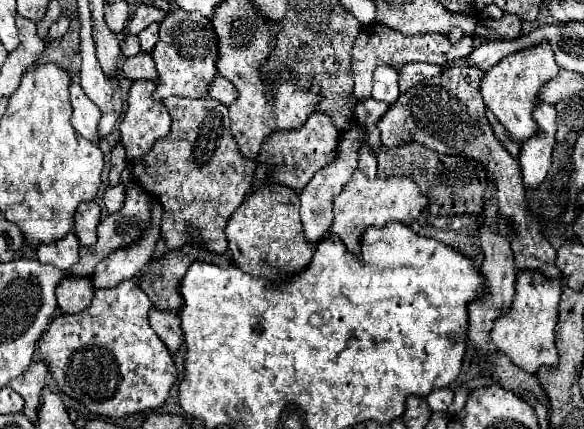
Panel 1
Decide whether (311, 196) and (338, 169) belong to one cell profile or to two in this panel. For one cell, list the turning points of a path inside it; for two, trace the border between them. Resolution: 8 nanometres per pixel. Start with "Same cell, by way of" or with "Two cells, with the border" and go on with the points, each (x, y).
Same cell, by way of (313, 203)

